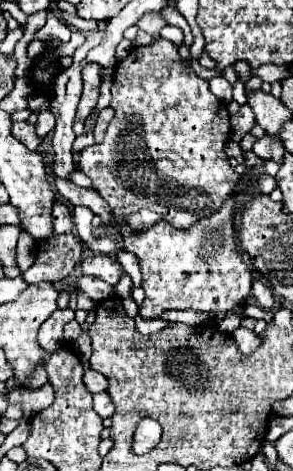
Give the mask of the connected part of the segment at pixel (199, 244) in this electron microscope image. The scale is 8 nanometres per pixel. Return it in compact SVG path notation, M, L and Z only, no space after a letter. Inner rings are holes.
M244 152L244 164L248 172L240 176L230 198L226 198L224 206L200 218L190 228L174 228L168 222L158 222L146 230L134 232L124 222L116 222L118 232L122 234L122 248L126 252L136 254L140 272L142 272L142 288L146 298L138 308L138 314L144 320L162 318L166 310L198 310L198 312L228 312L240 304L246 304L250 288L252 288L252 270L244 264L242 252L236 236L234 236L234 212L236 212L236 194L256 184L252 172L264 166L254 152Z

